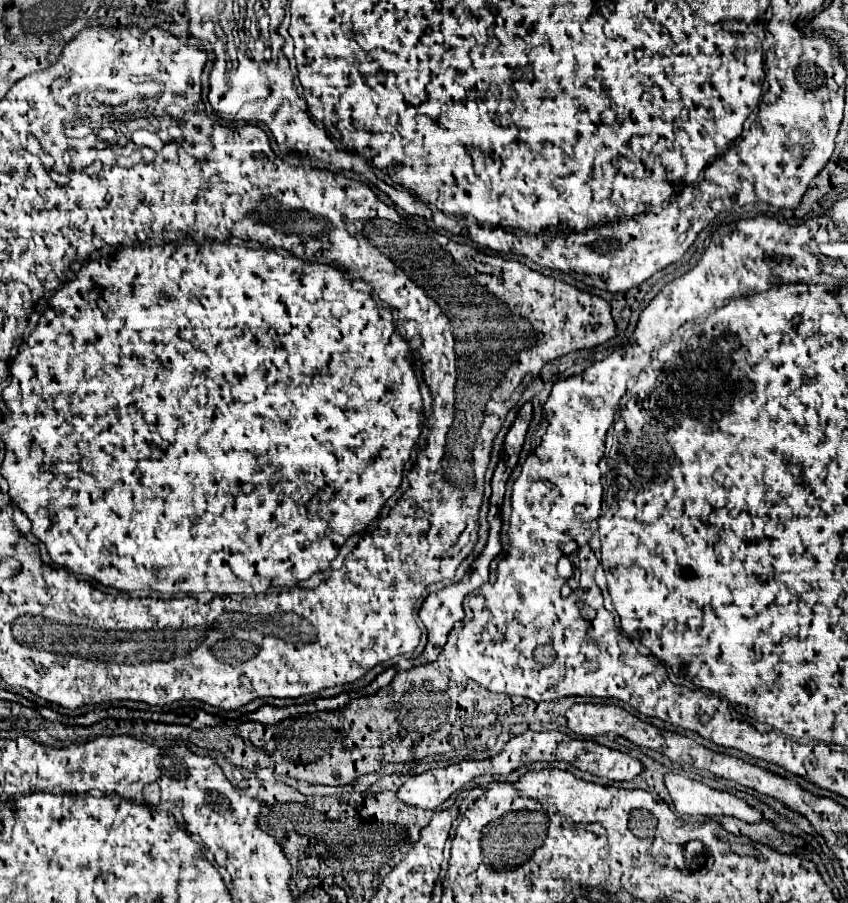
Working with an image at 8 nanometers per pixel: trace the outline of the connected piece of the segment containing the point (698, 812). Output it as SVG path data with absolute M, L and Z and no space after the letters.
M666 774L664 776L666 788L674 800L678 814L688 816L734 816L744 822L760 822L762 812L752 808L746 800L736 798L730 792L712 790L706 784L680 776L680 774Z

